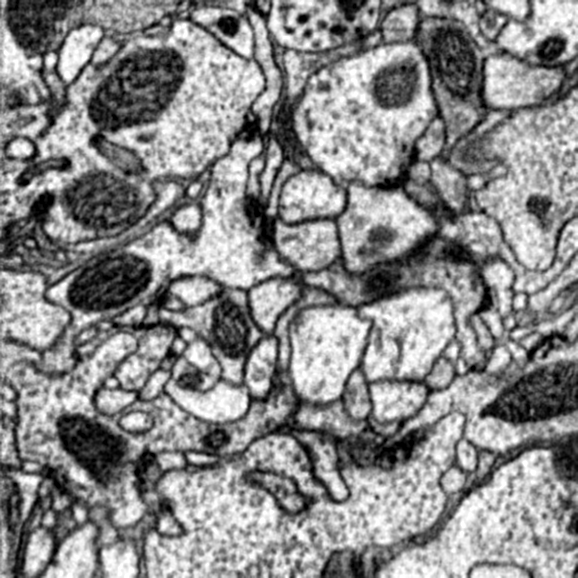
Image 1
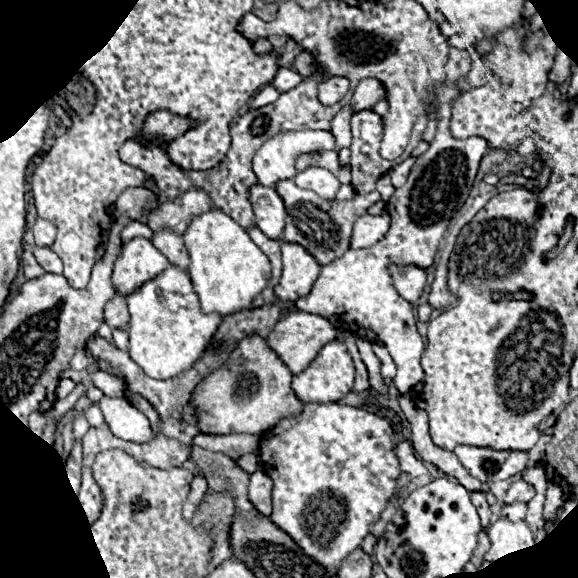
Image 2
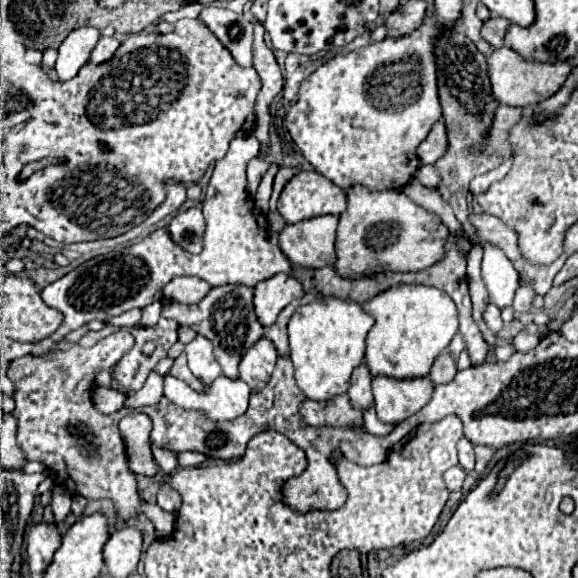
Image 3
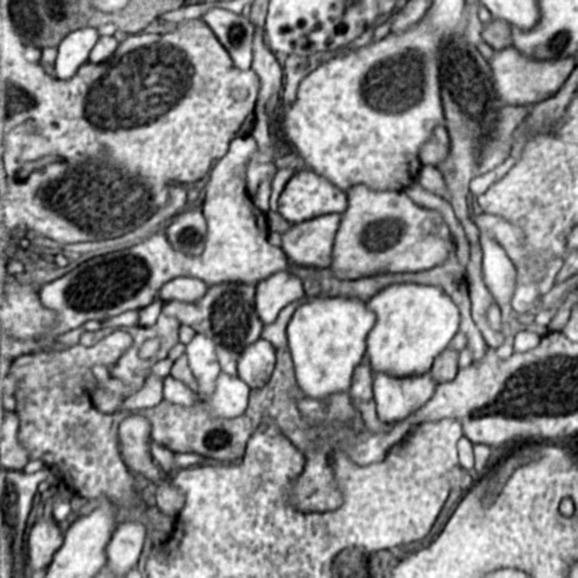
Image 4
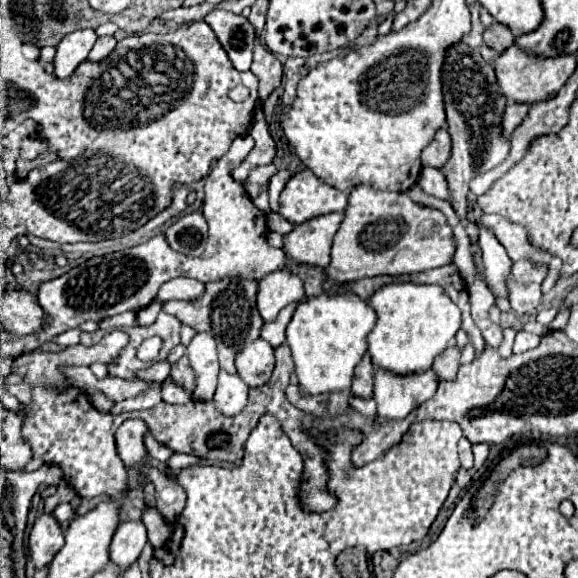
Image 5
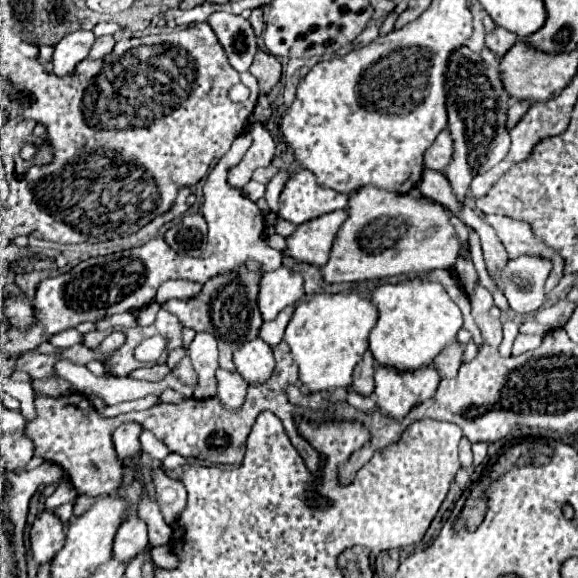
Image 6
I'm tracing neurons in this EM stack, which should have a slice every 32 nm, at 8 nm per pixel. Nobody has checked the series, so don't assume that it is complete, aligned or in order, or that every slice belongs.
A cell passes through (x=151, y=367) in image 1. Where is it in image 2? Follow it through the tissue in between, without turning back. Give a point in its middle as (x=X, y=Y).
(x=367, y=165)

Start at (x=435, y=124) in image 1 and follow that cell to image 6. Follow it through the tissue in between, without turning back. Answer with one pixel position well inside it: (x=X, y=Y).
(x=439, y=155)

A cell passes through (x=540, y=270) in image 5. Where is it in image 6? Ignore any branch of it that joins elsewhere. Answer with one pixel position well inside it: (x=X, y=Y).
(x=522, y=280)

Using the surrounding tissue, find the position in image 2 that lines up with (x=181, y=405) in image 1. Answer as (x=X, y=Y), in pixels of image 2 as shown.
(x=308, y=132)

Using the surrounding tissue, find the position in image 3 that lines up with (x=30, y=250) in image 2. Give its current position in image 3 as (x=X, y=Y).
(x=475, y=474)

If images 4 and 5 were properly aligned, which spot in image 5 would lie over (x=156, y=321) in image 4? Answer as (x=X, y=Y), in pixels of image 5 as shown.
(x=156, y=321)

